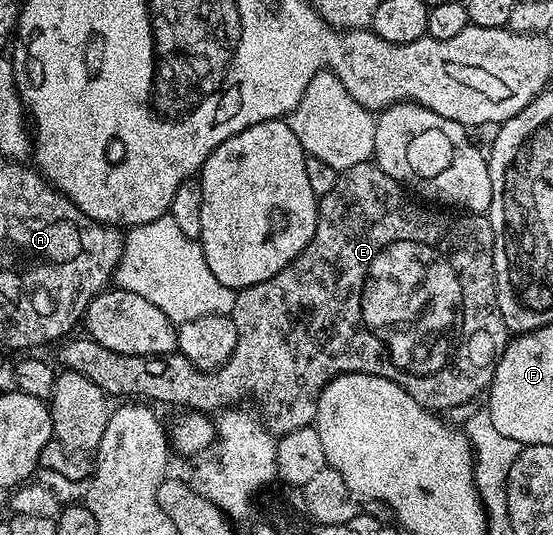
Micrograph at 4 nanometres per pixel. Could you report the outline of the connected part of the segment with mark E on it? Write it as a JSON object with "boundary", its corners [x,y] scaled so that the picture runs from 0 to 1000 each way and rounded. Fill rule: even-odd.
{"boundary":[[[667,299],[655,307],[640,307],[640,314],[626,314],[613,320],[604,336],[604,351],[597,351],[597,359],[590,359],[577,372],[571,396],[571,424],[561,456],[553,456],[548,471],[523,497],[503,507],[488,523],[474,523],[467,531],[447,535],[443,542],[427,544],[429,574],[439,579],[441,572],[441,609],[438,602],[438,607],[427,619],[423,658],[400,684],[391,686],[385,693],[360,692],[353,680],[344,673],[336,673],[331,662],[324,658],[291,664],[222,662],[221,658],[206,658],[206,650],[184,650],[184,643],[177,643],[168,632],[157,628],[146,628],[146,632],[130,628],[114,641],[118,647],[108,654],[110,679],[107,682],[118,692],[132,692],[148,703],[156,703],[156,710],[170,710],[170,718],[177,718],[177,725],[184,725],[188,736],[201,740],[204,746],[217,744],[210,748],[266,748],[275,755],[306,751],[311,759],[333,759],[325,763],[345,763],[354,770],[385,770],[383,766],[403,770],[414,763],[427,763],[436,755],[447,753],[441,751],[447,744],[458,744],[465,759],[461,759],[461,764],[467,768],[479,798],[494,815],[523,811],[548,796],[566,794],[571,785],[575,740],[582,733],[582,725],[590,725],[590,718],[597,718],[597,710],[604,710],[620,699],[675,699],[685,707],[705,710],[712,718],[725,721],[767,764],[783,770],[803,770],[796,766],[817,766],[823,759],[839,759],[852,744],[861,744],[866,736],[870,742],[882,723],[890,720],[890,705],[897,693],[897,673],[904,667],[906,654],[922,637],[922,621],[908,598],[908,583],[901,576],[901,553],[897,551],[893,434],[890,432],[886,411],[877,402],[848,400],[844,396],[823,400],[805,396],[796,389],[772,393],[770,387],[758,385],[758,381],[767,381],[758,376],[752,376],[754,379],[743,378],[743,374],[752,376],[732,361],[722,340],[716,340],[705,329],[698,329],[698,321],[691,321],[691,314],[680,308],[678,301]],[[716,456],[752,456],[756,460],[756,475],[745,475],[745,479],[741,475],[716,475],[716,471],[705,467]],[[669,535],[684,535],[684,561],[694,561],[694,568],[702,568],[709,576],[723,576],[723,579],[720,583],[705,583],[694,572],[691,572],[691,579],[684,572],[658,572],[658,568],[684,568],[676,561],[669,561],[669,564],[662,561],[662,550],[665,550]],[[738,617],[752,621],[752,643],[745,643],[749,654],[741,654]],[[807,665],[814,665],[814,673],[821,673],[821,680],[803,695],[799,677],[803,677]]]}

